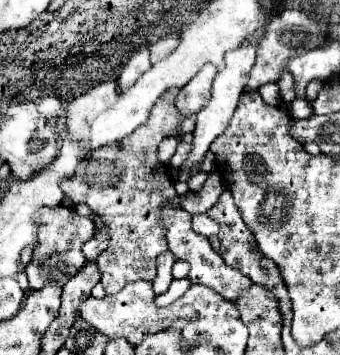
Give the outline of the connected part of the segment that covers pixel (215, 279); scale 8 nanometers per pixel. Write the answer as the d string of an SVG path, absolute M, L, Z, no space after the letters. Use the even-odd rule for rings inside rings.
M166 204L162 208L162 220L164 220L164 228L166 228L166 240L168 240L168 248L170 252L174 254L176 260L186 260L190 264L190 274L188 274L188 280L192 284L202 284L202 286L208 286L212 288L214 292L218 292L224 300L236 300L248 286L250 286L250 280L240 274L238 270L230 268L224 264L224 260L212 250L208 238L196 234L190 226L190 214L184 212L184 210L178 210L178 208L172 208L170 204Z

